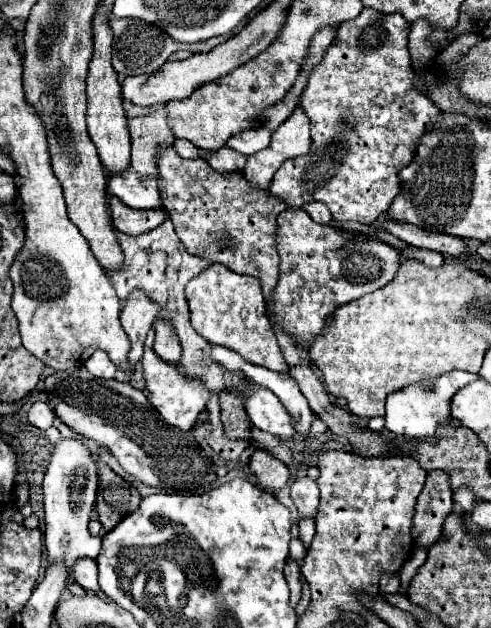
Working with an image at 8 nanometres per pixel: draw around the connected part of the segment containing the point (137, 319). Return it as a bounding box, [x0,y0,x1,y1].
[121,289,161,365]

